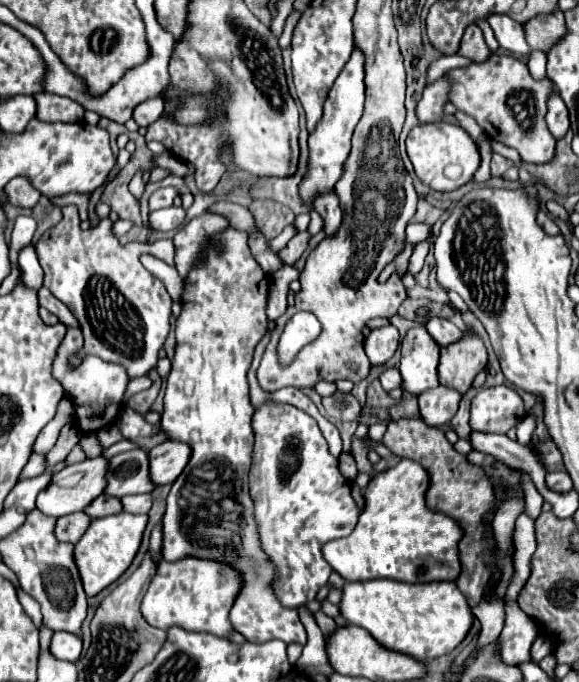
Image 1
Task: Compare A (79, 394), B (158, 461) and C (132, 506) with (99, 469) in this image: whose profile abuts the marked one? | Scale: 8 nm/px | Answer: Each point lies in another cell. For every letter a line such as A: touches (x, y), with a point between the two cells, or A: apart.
A: apart
B: apart
C: apart

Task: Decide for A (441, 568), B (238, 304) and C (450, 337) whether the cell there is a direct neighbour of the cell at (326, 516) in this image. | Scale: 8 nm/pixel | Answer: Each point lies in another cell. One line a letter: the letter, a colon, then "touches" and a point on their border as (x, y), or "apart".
A: touches (337, 538)
B: touches (256, 523)
C: apart

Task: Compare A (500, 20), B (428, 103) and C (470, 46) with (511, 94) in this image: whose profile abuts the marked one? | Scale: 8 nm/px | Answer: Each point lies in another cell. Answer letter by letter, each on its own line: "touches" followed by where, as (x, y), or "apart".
A: touches (510, 53)
B: touches (450, 87)
C: touches (483, 60)

